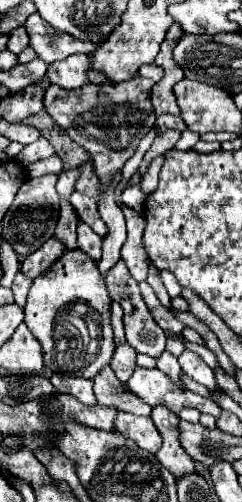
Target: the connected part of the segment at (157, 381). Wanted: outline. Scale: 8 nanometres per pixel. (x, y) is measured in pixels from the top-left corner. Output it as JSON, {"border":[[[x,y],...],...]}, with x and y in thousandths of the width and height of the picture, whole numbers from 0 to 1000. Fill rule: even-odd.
{"border":[[[570,729],[545,745],[545,753],[521,761],[521,769],[537,781],[554,781],[603,805],[620,805],[620,809],[678,805],[711,821],[744,821],[752,813],[810,813],[826,821],[876,825],[884,833],[901,833],[917,821],[917,813],[893,801],[727,769],[694,753],[694,745],[669,745],[653,733],[579,733]]]}

